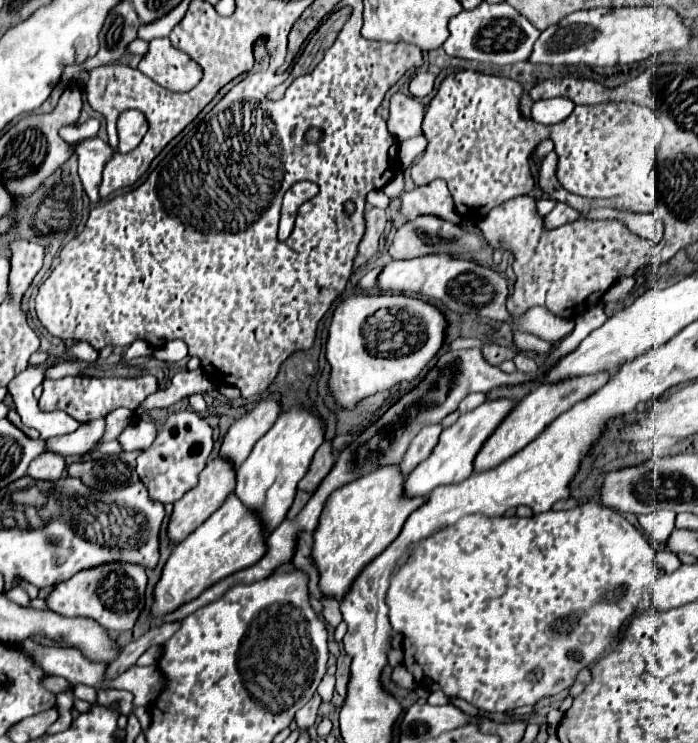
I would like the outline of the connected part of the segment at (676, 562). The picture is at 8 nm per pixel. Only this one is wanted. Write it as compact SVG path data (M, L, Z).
M662 549L662 551L658 551L658 555L656 555L656 561L664 567L664 571L666 573L670 573L670 571L676 571L680 565L682 565L682 561L680 561L680 557L678 555L674 555L672 551L668 551L668 549Z

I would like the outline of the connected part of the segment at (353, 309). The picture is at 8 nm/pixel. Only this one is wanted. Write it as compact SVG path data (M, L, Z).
M352 295L344 299L334 311L326 345L326 359L332 365L328 389L336 405L352 409L364 397L418 377L438 353L444 341L444 327L444 315L420 299L404 295Z

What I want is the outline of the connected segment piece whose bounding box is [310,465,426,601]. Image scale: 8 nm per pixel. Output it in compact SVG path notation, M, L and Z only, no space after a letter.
M396 465L376 469L340 489L336 489L318 519L318 527L312 531L314 543L310 557L318 567L318 587L324 597L340 601L348 585L358 577L372 559L376 559L402 531L408 515L418 509L426 499L404 497L404 477Z

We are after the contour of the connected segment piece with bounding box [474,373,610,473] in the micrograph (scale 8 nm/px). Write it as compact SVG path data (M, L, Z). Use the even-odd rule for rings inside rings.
M598 373L594 377L576 377L576 379L568 379L556 385L542 385L538 389L534 389L528 397L524 397L520 401L520 405L516 405L506 417L504 421L494 429L494 433L484 441L482 449L478 451L476 459L474 459L474 471L488 471L492 467L498 467L500 463L504 463L508 457L512 457L514 453L518 453L520 449L524 449L530 441L534 441L538 437L540 431L544 431L558 415L562 415L564 411L568 411L574 403L582 401L584 397L592 395L596 389L600 389L606 381L610 379L608 373Z

